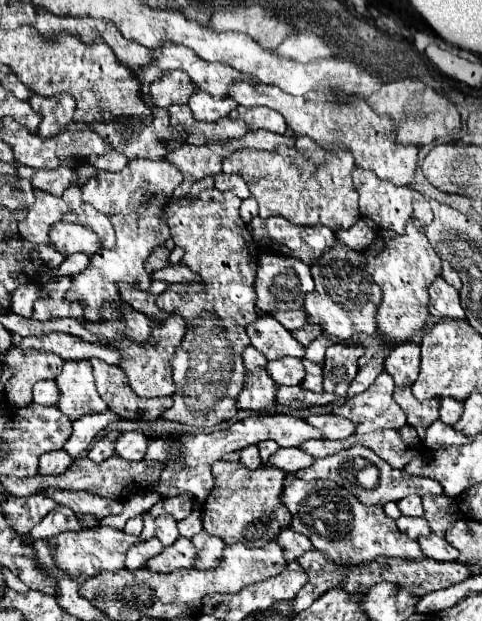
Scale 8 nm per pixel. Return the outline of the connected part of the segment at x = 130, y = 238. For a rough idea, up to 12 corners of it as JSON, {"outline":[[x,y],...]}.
{"outline":[[131,159],[81,185],[117,243],[71,277],[68,301],[99,321],[117,283],[149,289],[143,263],[169,239],[169,161]]}

